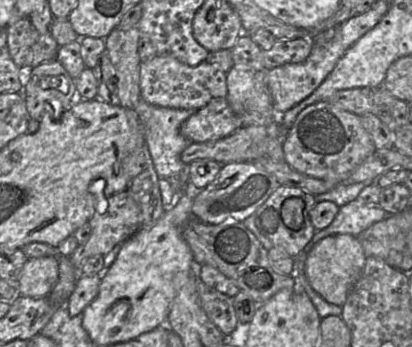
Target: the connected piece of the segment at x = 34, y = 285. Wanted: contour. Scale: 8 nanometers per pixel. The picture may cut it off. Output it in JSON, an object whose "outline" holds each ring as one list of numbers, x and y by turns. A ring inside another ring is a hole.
{"outline":[[45,256,28,259,18,278,21,296,47,297,59,280,59,259]]}

